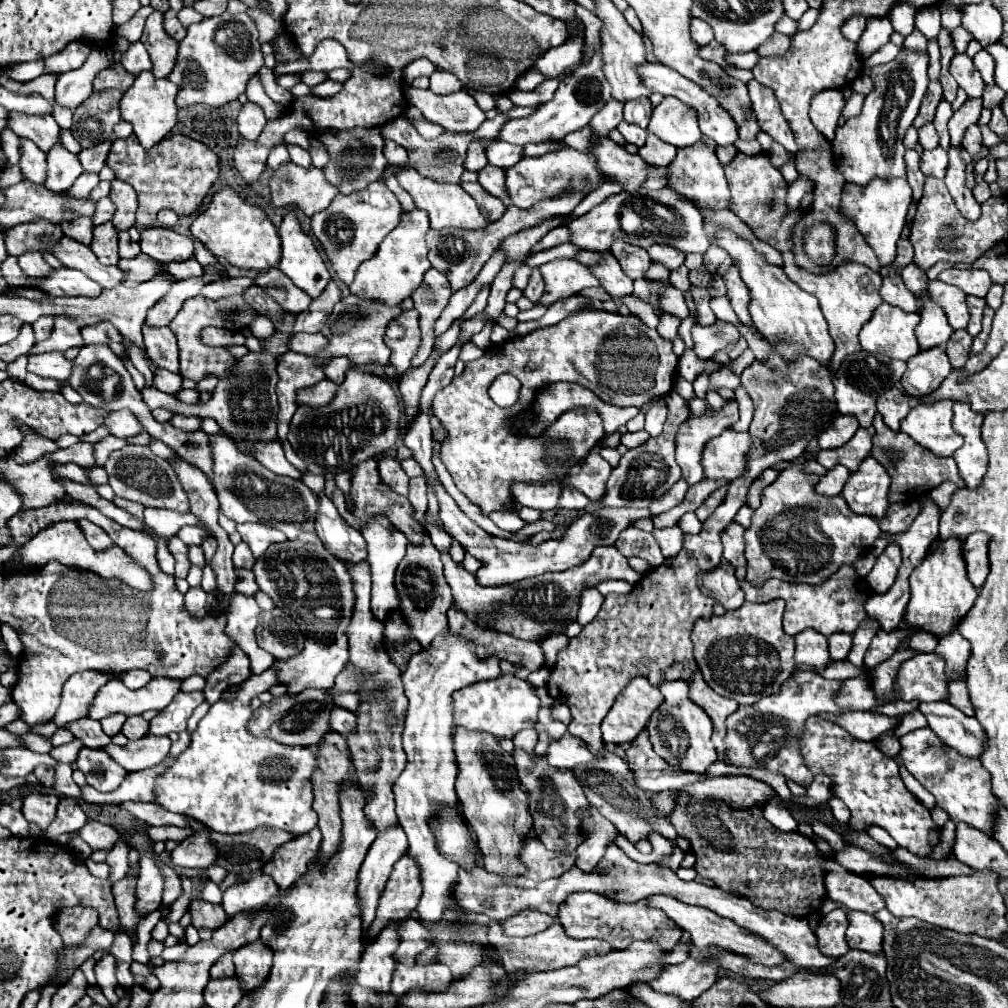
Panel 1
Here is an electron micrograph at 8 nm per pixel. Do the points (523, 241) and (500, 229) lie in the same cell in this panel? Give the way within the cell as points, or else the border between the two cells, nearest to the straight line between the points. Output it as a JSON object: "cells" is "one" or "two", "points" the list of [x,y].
{"cells":"two","points":[[501,247],[502,242],[508,236],[513,236],[518,232],[522,232],[522,230],[538,226],[540,222],[545,222],[547,219],[563,217]]}

